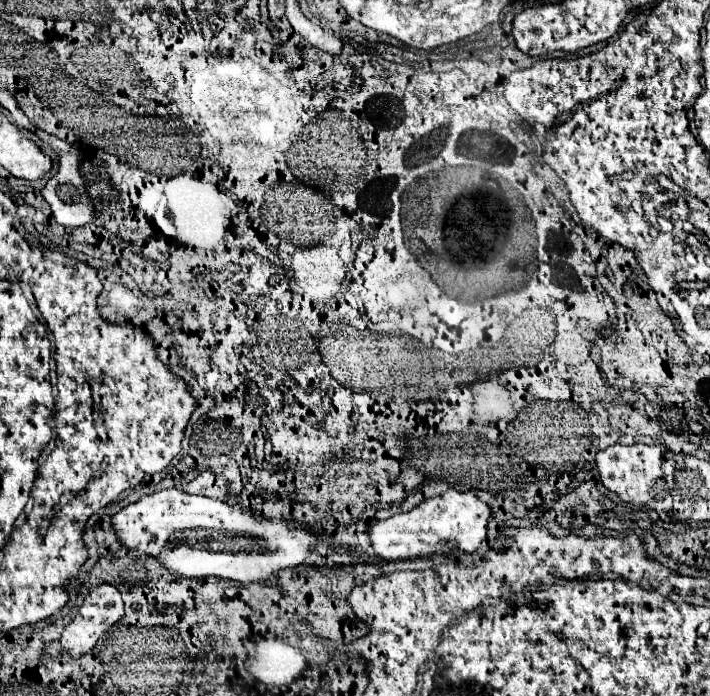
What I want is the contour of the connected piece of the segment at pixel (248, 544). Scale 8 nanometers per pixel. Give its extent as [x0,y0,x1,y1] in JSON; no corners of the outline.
[111,488,315,584]

